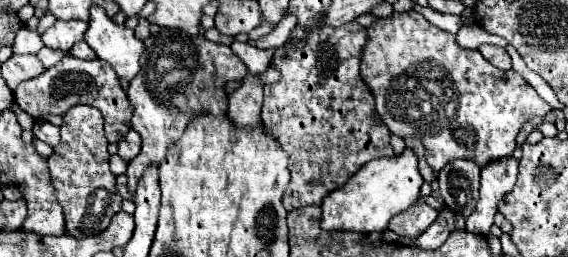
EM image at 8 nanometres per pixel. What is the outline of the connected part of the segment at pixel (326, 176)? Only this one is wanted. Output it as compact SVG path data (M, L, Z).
M356 22L340 28L316 24L308 32L306 44L302 48L278 48L272 58L272 66L282 72L282 80L264 86L262 124L264 130L268 130L290 156L288 168L292 180L282 198L288 212L306 204L320 206L326 194L344 186L366 162L374 158L394 156L394 150L390 146L390 130L374 120L374 98L360 78L360 54L364 44L366 28Z

